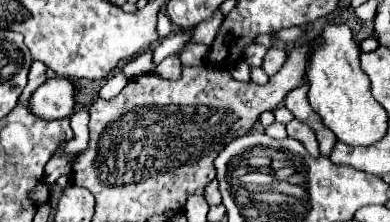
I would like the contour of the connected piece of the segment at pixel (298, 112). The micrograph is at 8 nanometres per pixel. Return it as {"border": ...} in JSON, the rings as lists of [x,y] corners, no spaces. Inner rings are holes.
{"border":[[[306,83],[302,87],[298,87],[298,89],[292,89],[286,95],[284,103],[286,103],[286,109],[290,109],[296,119],[308,123],[316,131],[316,137],[318,137],[318,143],[320,143],[320,153],[324,153],[328,157],[330,151],[332,151],[332,147],[334,147],[334,143],[336,143],[336,139],[328,139],[328,129],[320,121],[318,113],[308,105],[306,91],[308,91],[308,85]]]}

